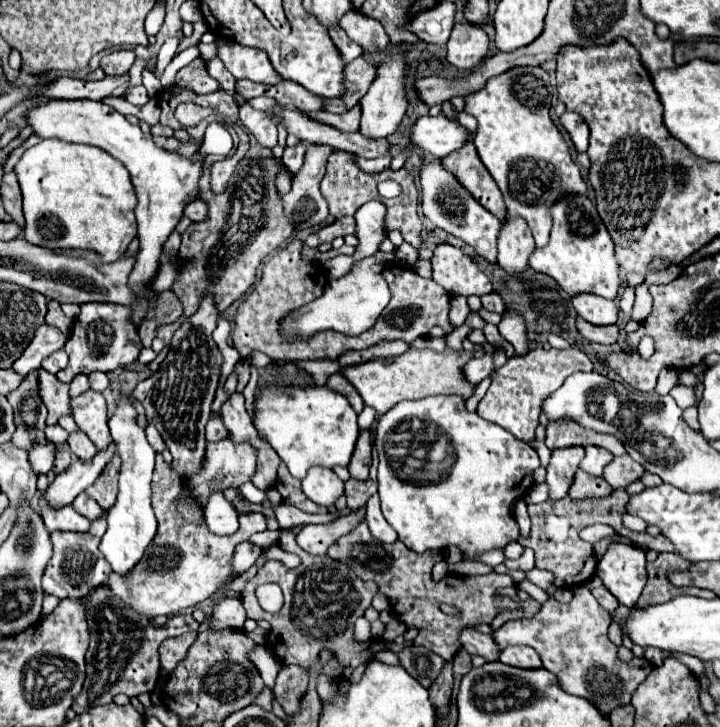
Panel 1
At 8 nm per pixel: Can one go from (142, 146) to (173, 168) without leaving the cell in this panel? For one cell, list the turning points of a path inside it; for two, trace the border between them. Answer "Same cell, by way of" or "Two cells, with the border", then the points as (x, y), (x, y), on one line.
Same cell, by way of (158, 159)

